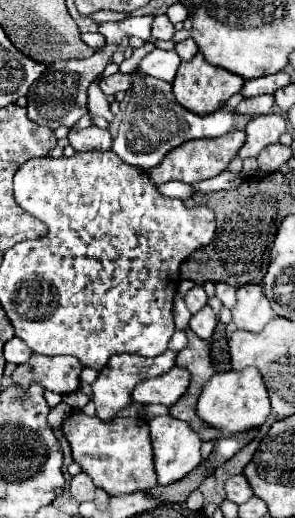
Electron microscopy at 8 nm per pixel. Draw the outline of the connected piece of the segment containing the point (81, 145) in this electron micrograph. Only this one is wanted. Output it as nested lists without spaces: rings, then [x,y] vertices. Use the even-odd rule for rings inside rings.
[[[89,126],[79,132],[69,132],[69,144],[77,152],[93,152],[93,150],[109,150],[113,144],[113,138],[109,130],[101,130],[97,126]]]

